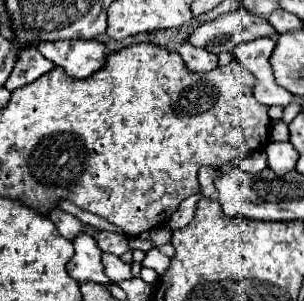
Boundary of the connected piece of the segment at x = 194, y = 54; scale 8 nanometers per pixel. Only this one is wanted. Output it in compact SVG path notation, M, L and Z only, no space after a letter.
M189 42L179 44L177 52L185 60L187 68L193 72L207 72L217 66L217 54L207 52L205 48L193 48L193 44L189 44Z

